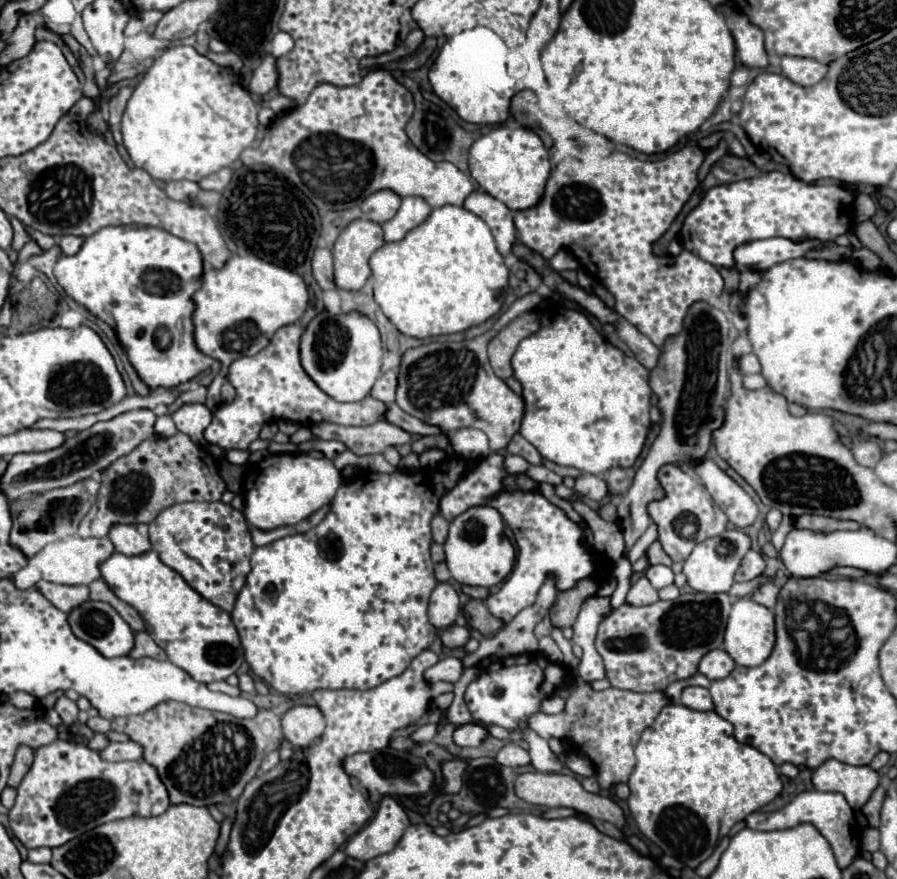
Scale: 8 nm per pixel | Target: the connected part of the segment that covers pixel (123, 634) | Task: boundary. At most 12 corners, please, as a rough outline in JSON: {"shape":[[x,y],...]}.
{"shape":[[105,602],[69,614],[77,638],[107,658],[127,656],[133,630]]}

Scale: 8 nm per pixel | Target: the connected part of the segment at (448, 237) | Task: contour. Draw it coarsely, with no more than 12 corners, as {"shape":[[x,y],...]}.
{"shape":[[435,208],[371,256],[375,302],[411,338],[503,306],[489,226]]}

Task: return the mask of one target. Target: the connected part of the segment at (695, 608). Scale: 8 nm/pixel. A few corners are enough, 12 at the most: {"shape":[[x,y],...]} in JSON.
{"shape":[[733,598],[623,604],[597,630],[611,686],[665,690],[723,644]]}

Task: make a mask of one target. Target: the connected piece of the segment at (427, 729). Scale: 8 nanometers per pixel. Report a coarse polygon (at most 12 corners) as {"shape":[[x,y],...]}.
{"shape":[[435,724],[419,726],[409,734],[415,744],[435,736]]}

